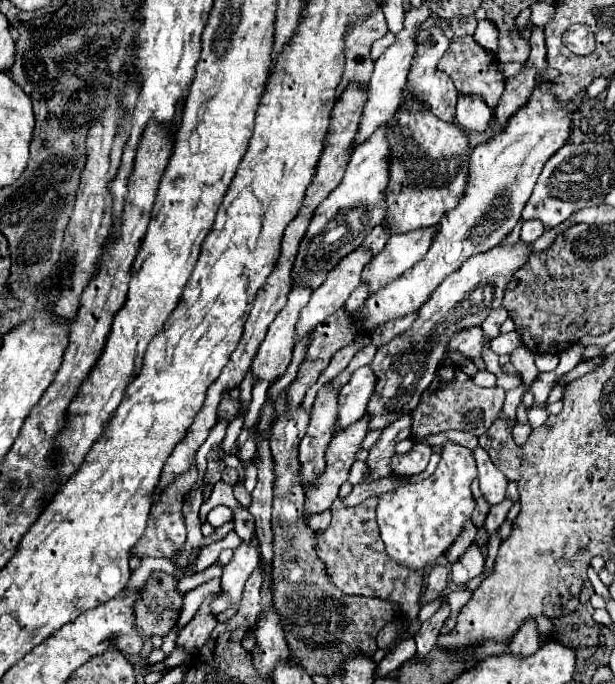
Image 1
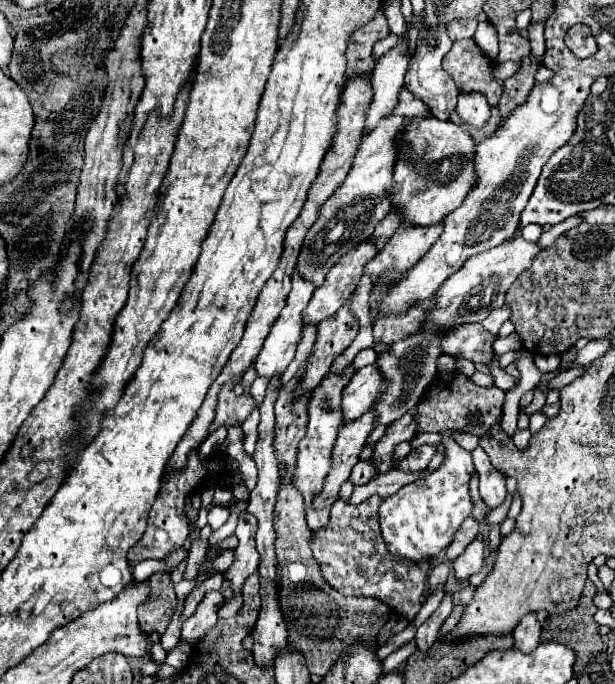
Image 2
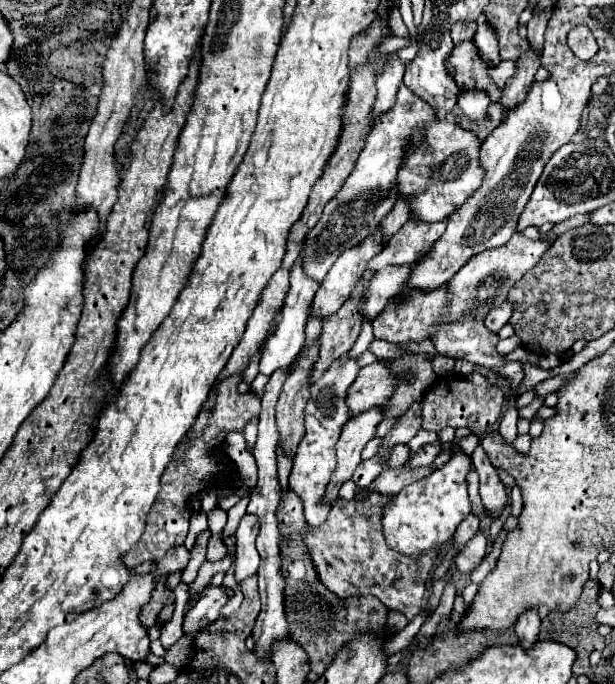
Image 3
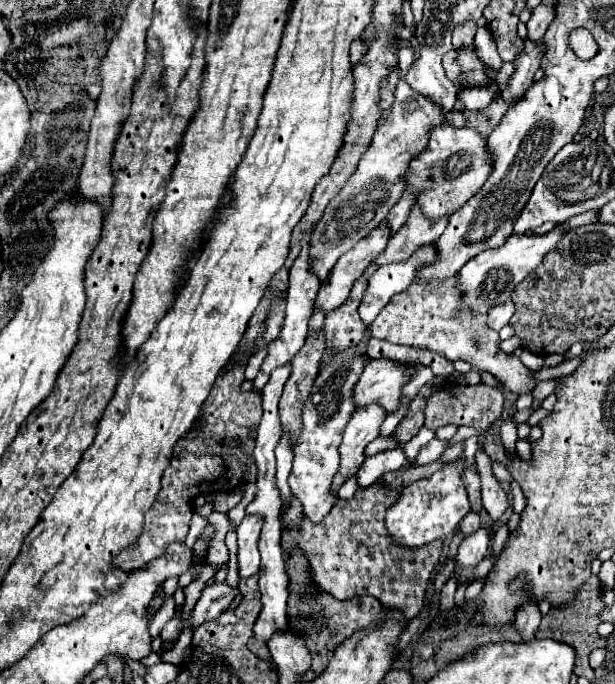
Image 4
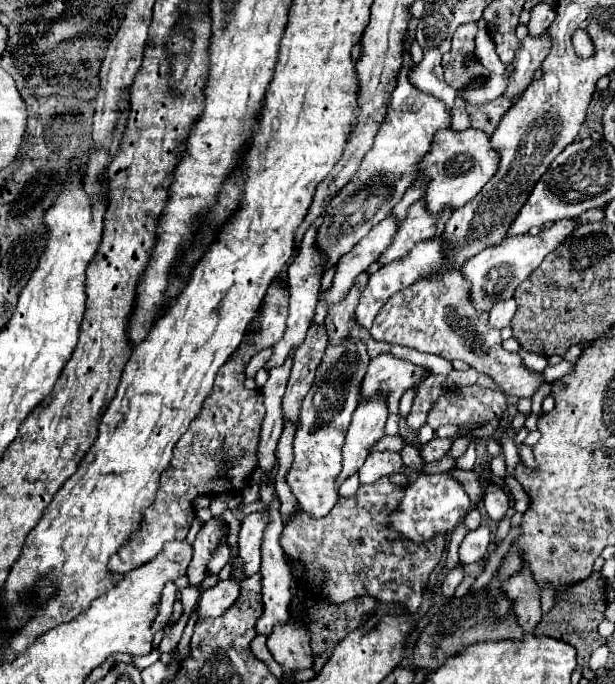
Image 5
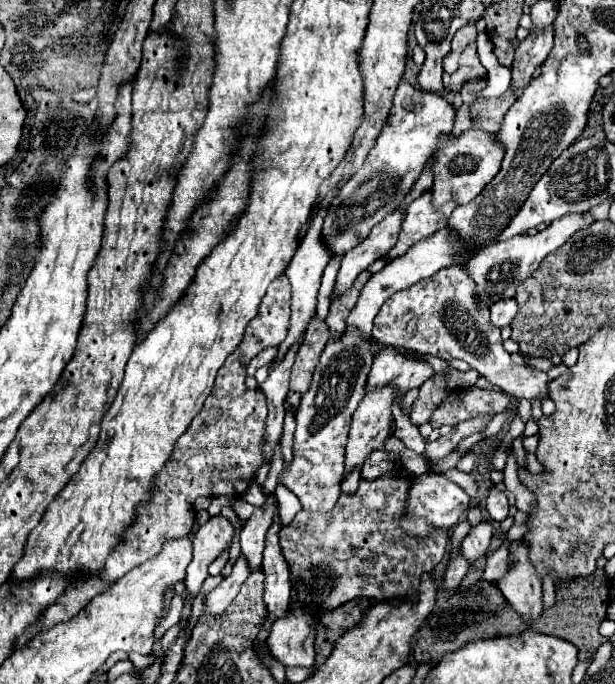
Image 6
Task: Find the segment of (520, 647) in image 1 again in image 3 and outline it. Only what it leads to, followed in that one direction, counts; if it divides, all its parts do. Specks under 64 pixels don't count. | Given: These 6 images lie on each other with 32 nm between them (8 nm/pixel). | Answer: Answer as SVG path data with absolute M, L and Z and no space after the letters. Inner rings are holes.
M528 608L526 612L522 612L514 624L514 630L520 638L520 646L530 648L536 640L538 640L538 632L540 632L540 616L536 608Z

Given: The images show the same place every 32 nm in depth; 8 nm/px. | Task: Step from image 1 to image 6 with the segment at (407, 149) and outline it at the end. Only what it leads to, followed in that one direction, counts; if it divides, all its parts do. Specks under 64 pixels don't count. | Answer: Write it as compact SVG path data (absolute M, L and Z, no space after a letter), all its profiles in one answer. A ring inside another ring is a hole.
M478 128L466 130L458 140L452 140L452 136L444 136L434 154L436 158L434 184L432 184L434 206L440 208L448 200L456 200L458 204L468 204L470 200L474 200L484 190L484 186L500 172L504 154L506 148L494 134Z

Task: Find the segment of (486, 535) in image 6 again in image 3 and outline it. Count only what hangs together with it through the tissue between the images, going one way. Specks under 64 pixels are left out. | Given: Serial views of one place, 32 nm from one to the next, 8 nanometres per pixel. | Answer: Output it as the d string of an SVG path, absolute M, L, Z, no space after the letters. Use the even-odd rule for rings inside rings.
M476 532L462 548L460 548L460 552L456 554L456 558L454 558L454 564L458 566L458 570L460 572L472 572L480 562L482 562L482 558L486 556L486 552L488 552L488 538L486 538L486 534L484 532Z

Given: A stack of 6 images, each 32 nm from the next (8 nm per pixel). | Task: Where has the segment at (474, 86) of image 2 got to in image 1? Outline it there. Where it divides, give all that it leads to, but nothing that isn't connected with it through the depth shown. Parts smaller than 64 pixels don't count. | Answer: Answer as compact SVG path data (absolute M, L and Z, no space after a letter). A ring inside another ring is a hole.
M472 36L468 38L454 38L450 42L448 52L444 54L444 58L440 60L440 70L444 70L456 84L456 90L460 94L478 94L486 100L486 104L490 108L494 108L504 92L504 78L500 72L500 66L494 58L494 54L486 52L484 48L480 48Z

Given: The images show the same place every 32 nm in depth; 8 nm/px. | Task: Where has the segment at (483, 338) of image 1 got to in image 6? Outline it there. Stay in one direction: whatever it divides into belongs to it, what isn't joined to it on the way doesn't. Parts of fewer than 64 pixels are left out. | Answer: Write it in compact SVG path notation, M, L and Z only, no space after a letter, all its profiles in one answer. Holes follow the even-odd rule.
M462 266L438 270L434 276L392 294L374 320L374 340L386 346L400 346L420 354L432 354L446 362L460 358L480 372L492 386L514 398L548 398L548 376L530 368L520 354L510 354L500 344L500 328L490 322L490 308L476 292L474 280Z

